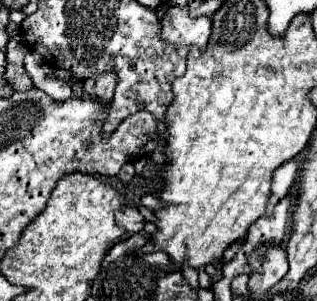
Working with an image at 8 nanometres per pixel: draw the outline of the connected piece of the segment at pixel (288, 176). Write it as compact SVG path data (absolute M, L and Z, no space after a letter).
M291 160L291 162L283 164L279 172L275 172L273 188L271 188L271 196L269 196L269 202L267 202L266 208L266 214L268 216L273 213L275 204L289 192L291 184L293 184L295 178L297 178L297 170L299 170L299 162L297 162L297 160Z

